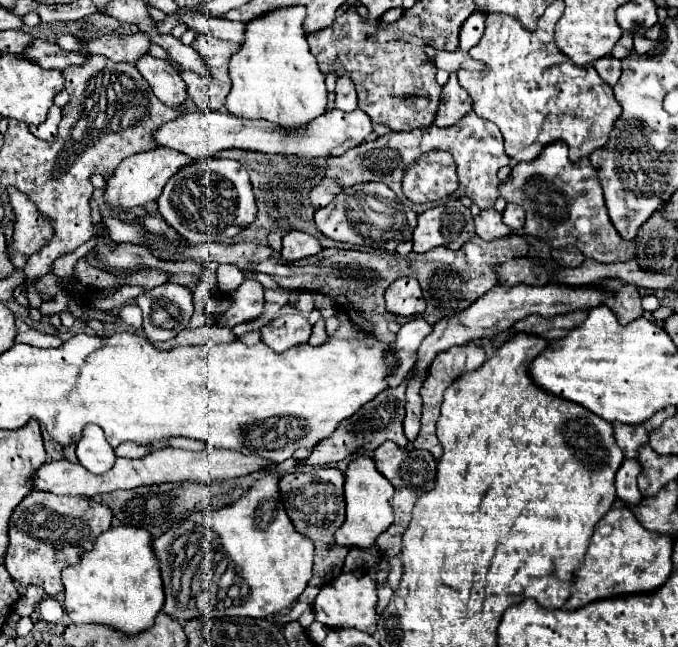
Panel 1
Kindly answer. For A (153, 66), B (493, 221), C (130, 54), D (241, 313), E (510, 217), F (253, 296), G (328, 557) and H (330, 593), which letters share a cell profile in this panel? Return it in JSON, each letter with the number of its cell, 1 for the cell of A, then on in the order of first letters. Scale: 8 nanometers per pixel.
{"A":1,"B":2,"C":3,"D":4,"E":5,"F":4,"G":6,"H":7}

